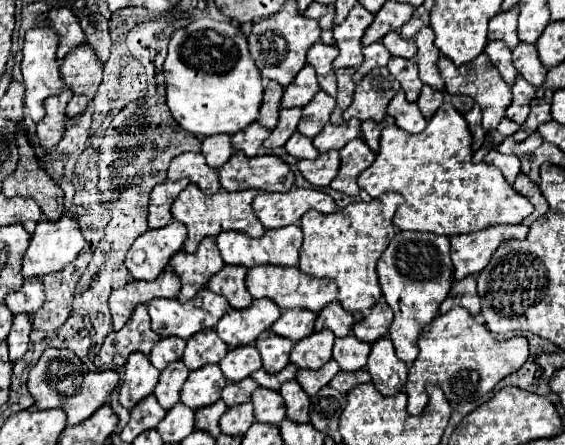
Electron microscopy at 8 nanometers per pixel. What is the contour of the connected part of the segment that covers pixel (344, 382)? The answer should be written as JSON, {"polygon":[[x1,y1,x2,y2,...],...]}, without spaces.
{"polygon":[[359,369,359,371,353,371,353,373,347,373,347,371,339,371,335,375,335,379,331,379,331,387,341,391,341,393,349,393,355,385,361,385,361,383,369,383,371,381,371,375,365,371,365,369]]}

